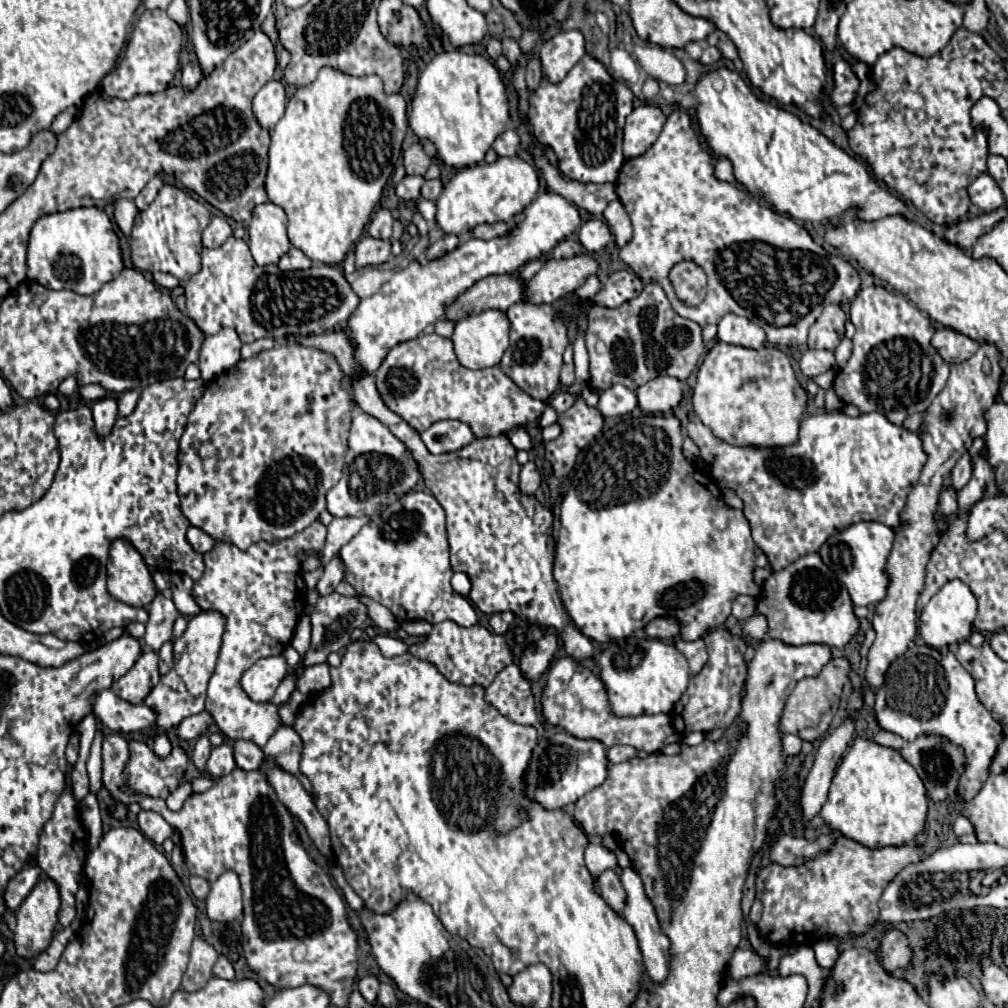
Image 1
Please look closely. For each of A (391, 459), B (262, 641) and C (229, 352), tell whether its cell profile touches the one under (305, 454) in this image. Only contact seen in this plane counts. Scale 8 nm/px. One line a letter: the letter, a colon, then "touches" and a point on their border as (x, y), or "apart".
A: touches (344, 461)
B: touches (266, 540)
C: touches (226, 371)

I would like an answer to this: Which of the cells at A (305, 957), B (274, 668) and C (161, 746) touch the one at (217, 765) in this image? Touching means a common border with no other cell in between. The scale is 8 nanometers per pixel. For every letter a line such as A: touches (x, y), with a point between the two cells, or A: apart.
A: touches (225, 774)
B: apart
C: apart

